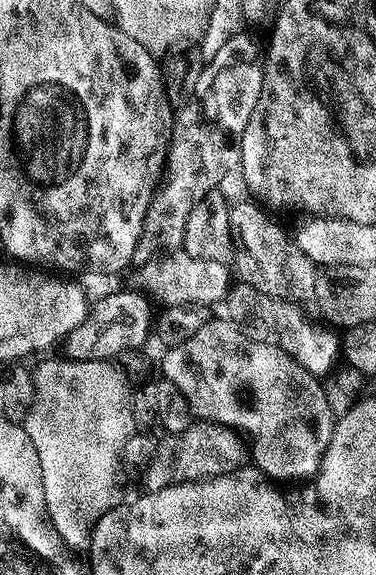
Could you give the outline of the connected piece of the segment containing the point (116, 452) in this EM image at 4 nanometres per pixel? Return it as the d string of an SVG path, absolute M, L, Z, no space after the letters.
M60 358L60 360L43 360L36 368L33 368L32 388L35 394L31 399L31 409L29 409L27 416L21 422L21 427L23 433L29 438L29 442L33 446L33 450L37 456L39 473L41 474L41 486L45 494L47 517L51 519L51 525L55 527L55 532L59 535L59 539L76 553L86 553L88 549L90 549L91 532L95 529L101 517L104 516L110 508L116 507L117 501L120 499L120 497L118 498L119 480L121 481L119 459L121 458L121 450L125 446L129 435L129 429L127 429L127 420L129 424L129 412L127 416L126 386L128 387L124 377L121 375L120 369L116 367L114 363L106 360L69 360Z

